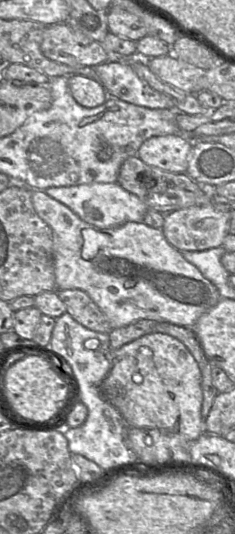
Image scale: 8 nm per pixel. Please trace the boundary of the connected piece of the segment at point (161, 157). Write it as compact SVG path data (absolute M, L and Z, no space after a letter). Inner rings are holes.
M186 135L153 136L140 146L137 156L146 164L172 173L186 173L193 141Z

